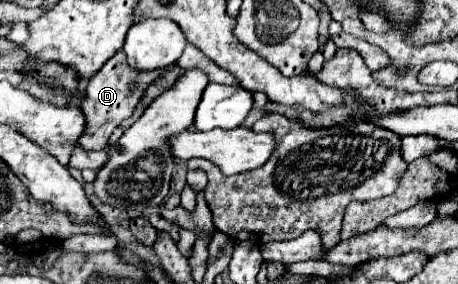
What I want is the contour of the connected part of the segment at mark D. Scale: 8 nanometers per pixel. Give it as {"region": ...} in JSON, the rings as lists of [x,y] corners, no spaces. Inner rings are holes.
{"region":[[[118,50],[96,72],[96,76],[90,78],[90,82],[86,86],[86,98],[82,102],[82,112],[86,112],[86,120],[90,120],[90,132],[86,132],[86,136],[82,136],[82,140],[80,140],[82,148],[84,150],[104,150],[108,146],[108,138],[114,132],[114,128],[134,112],[144,90],[160,74],[162,74],[162,70],[158,70],[158,72],[134,72],[126,64],[126,54],[122,50]]]}

